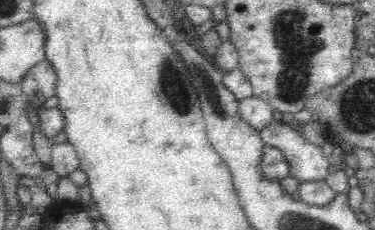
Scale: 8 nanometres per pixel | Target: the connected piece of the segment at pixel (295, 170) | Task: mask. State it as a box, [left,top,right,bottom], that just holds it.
[260,121,332,182]

